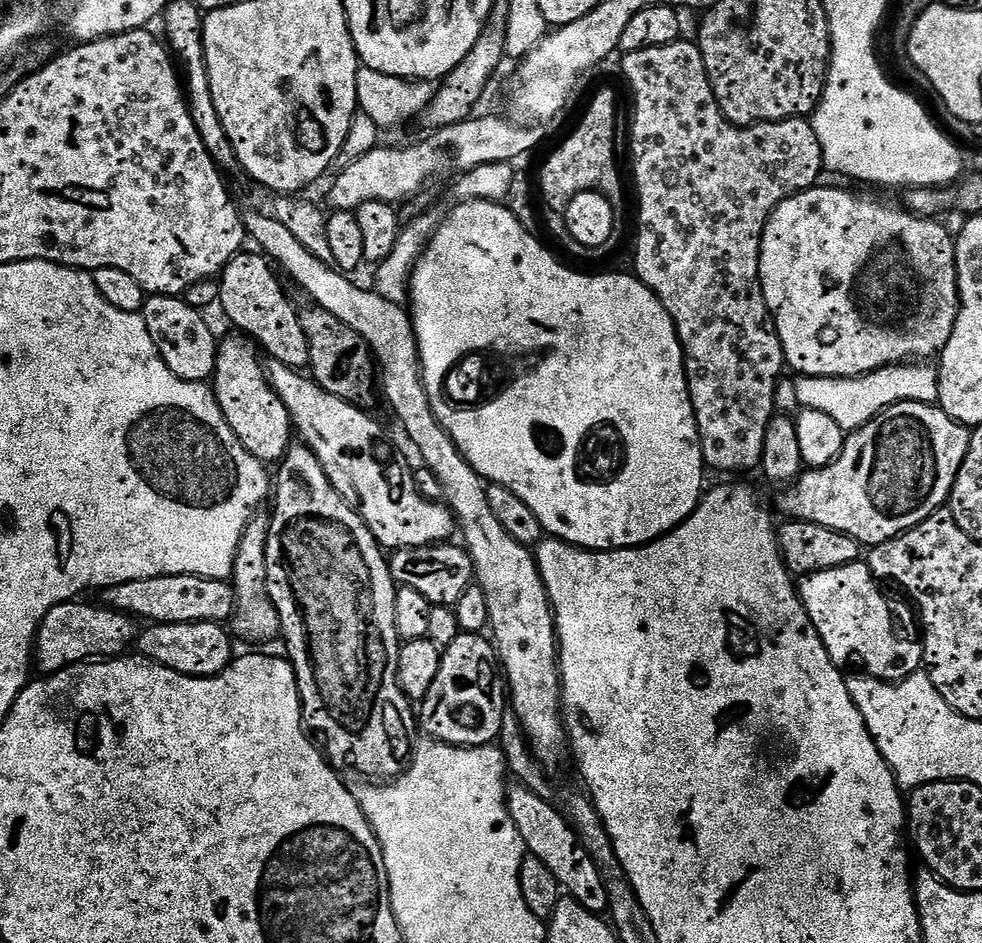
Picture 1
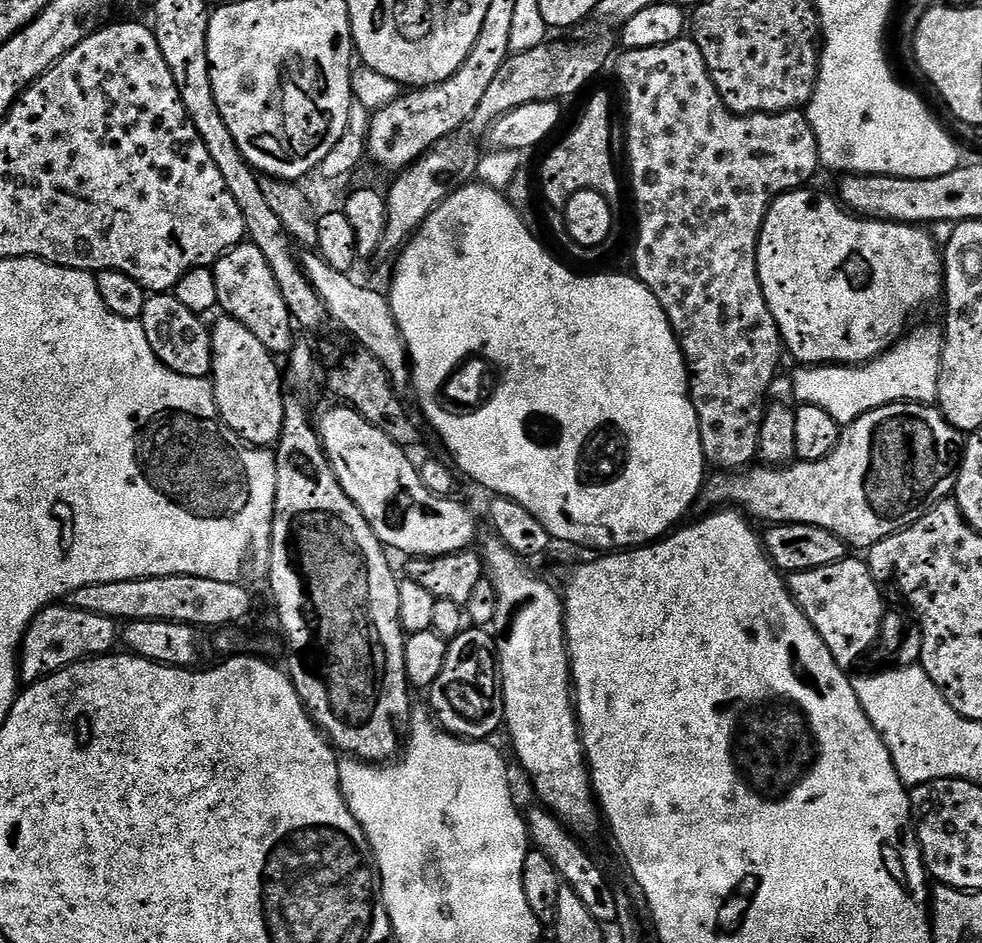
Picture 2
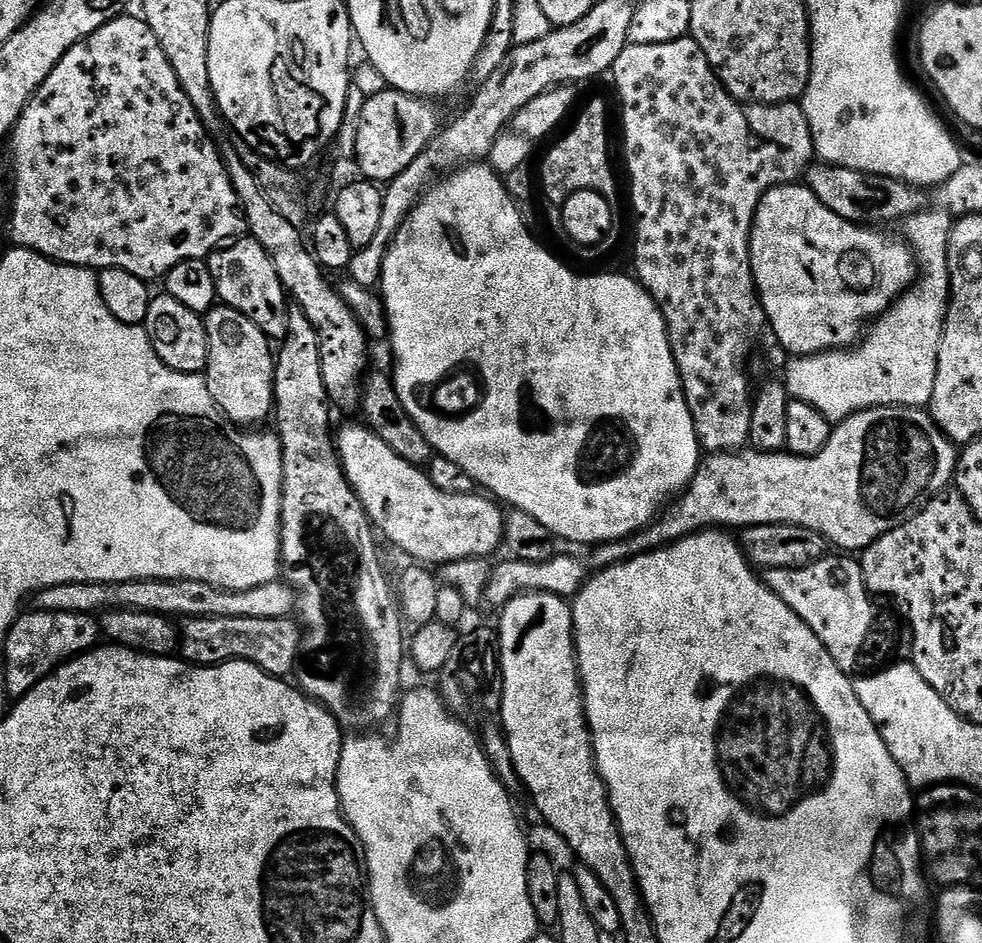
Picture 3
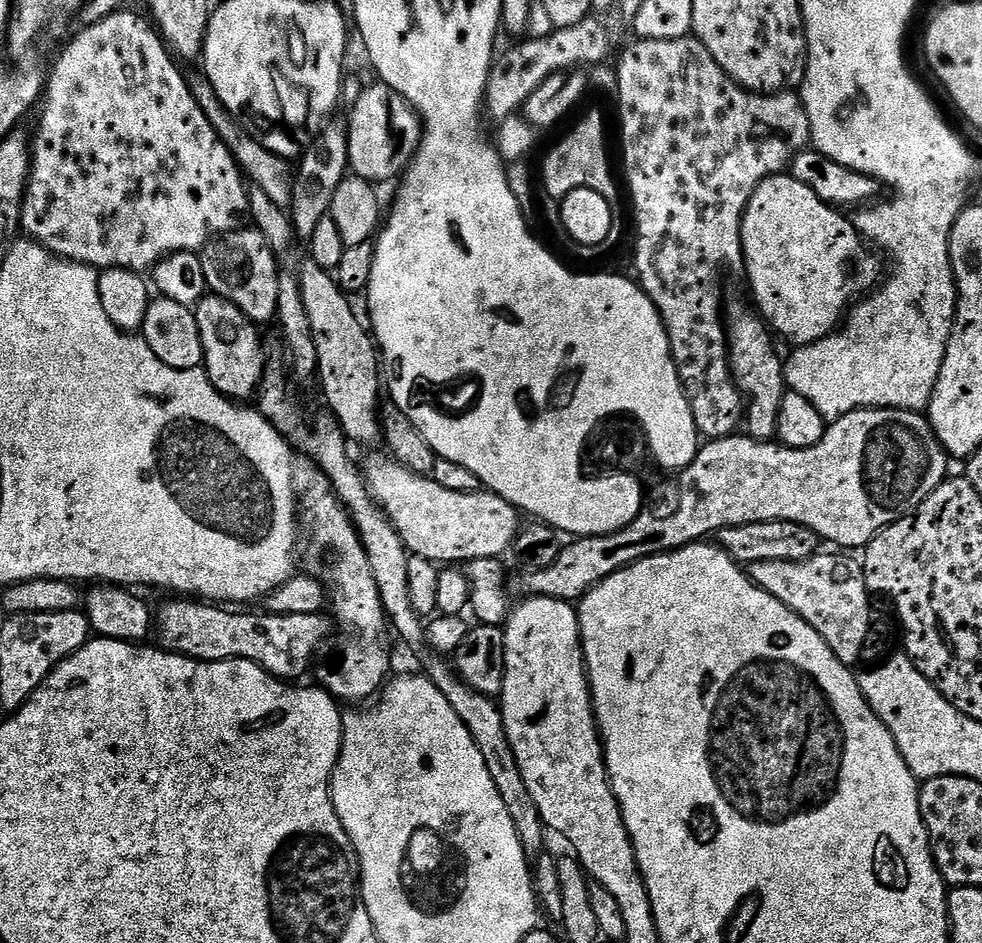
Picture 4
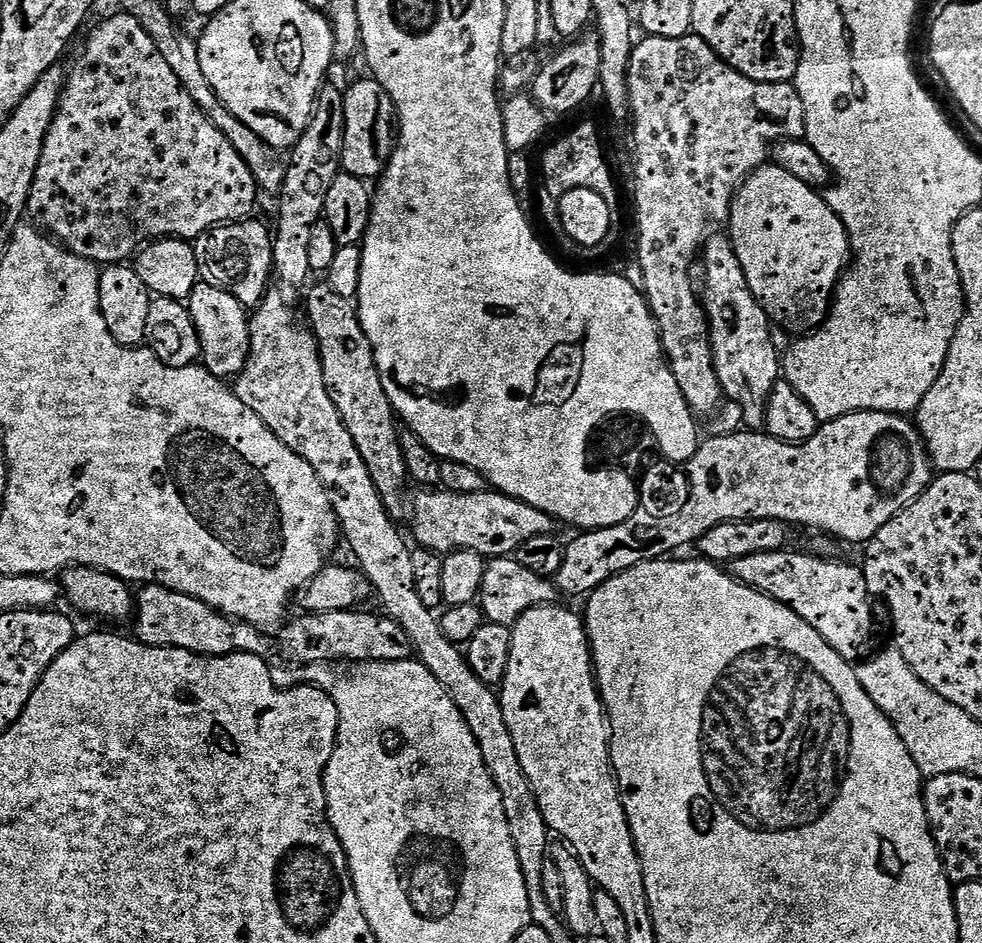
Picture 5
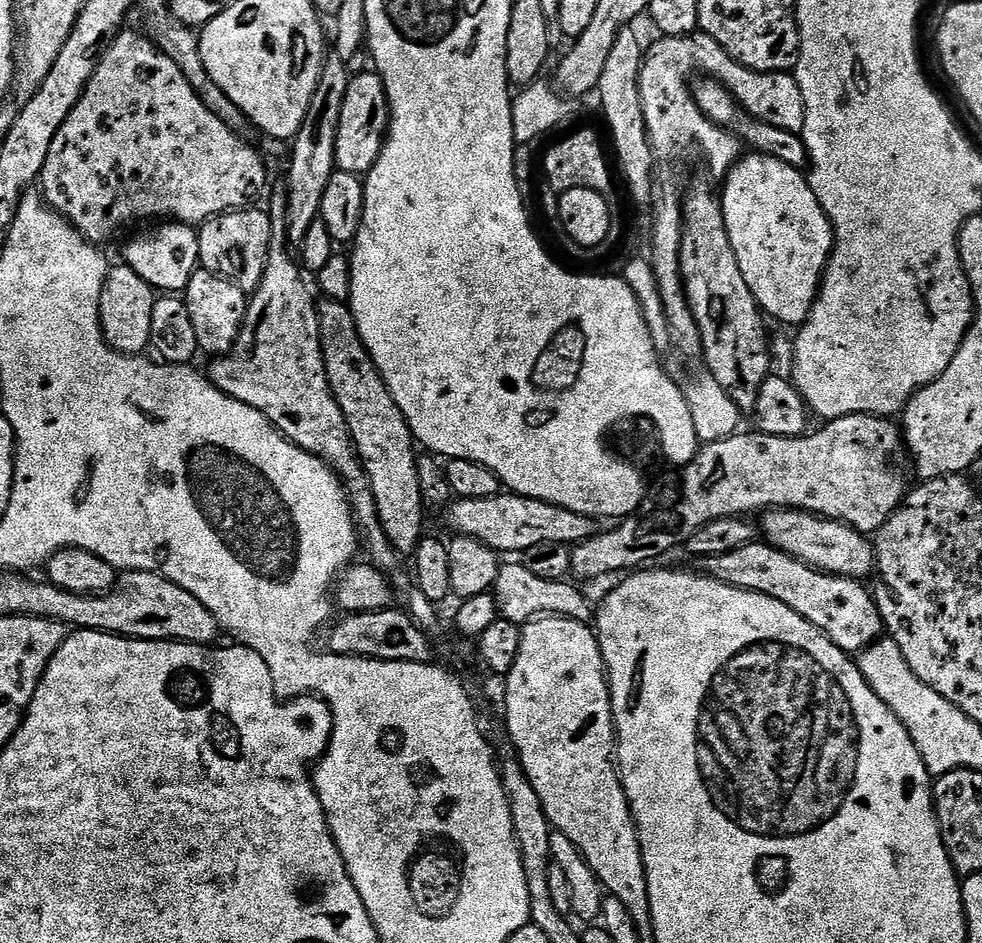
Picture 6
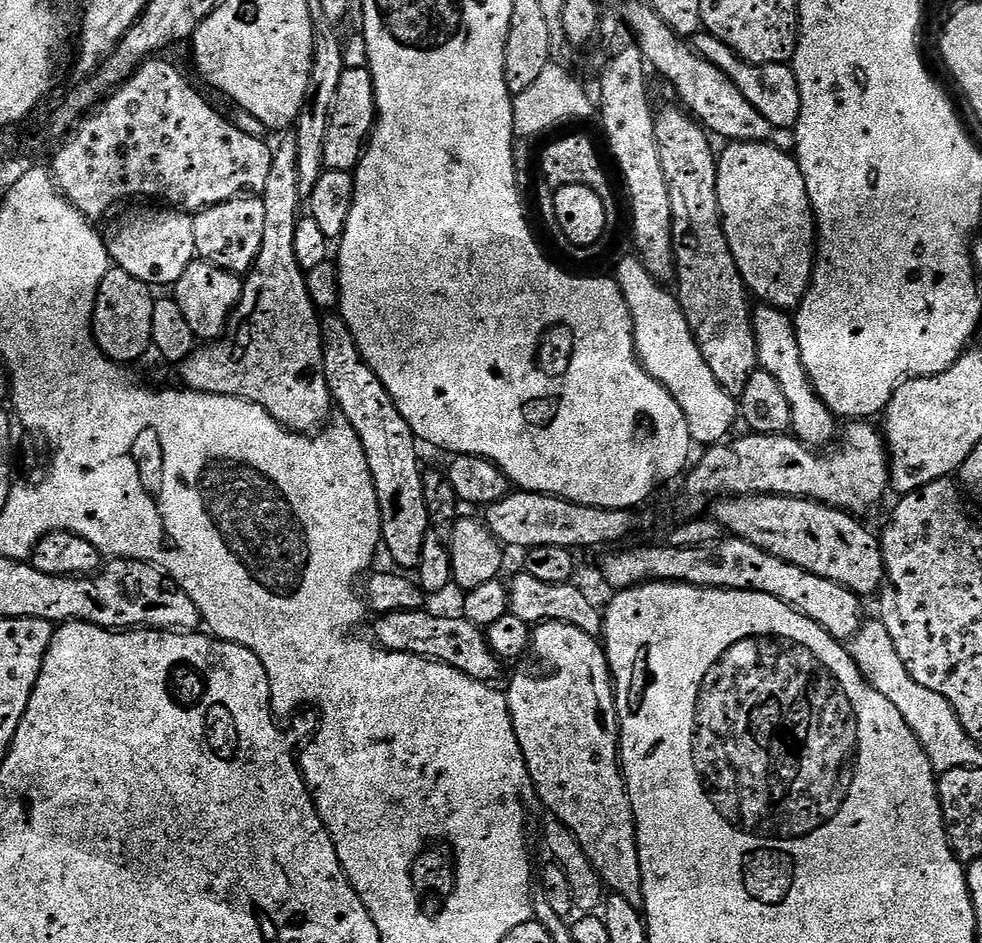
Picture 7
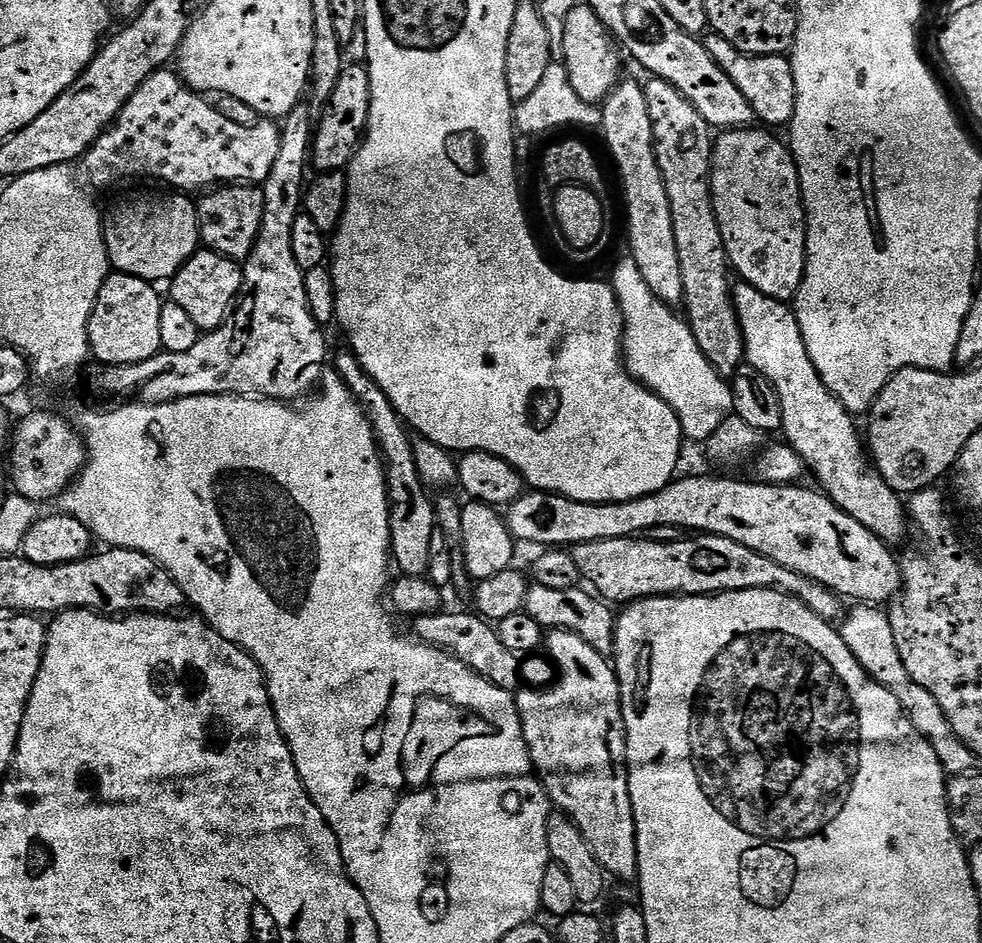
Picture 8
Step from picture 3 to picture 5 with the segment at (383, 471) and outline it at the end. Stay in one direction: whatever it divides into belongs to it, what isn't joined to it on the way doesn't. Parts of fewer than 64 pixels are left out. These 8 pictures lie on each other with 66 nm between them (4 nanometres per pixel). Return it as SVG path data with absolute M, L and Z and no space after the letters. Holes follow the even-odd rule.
M424 490L414 500L410 512L410 525L416 535L415 543L431 552L447 554L457 548L477 552L485 558L512 556L530 538L551 536L554 521L550 514L538 510L503 492L489 490L478 494L458 494L443 490Z

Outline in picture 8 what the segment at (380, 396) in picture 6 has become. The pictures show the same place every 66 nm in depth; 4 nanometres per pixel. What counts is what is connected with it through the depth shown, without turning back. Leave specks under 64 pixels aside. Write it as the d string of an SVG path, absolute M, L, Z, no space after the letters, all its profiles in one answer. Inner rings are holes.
M344 350L344 353L337 358L334 371L342 377L344 385L364 405L368 421L376 432L376 443L380 445L380 455L386 461L390 509L388 521L392 539L391 559L394 561L395 567L397 564L401 568L399 571L403 575L424 576L427 573L430 558L430 538L433 532L437 531L437 524L433 497L428 497L429 489L420 479L420 472L416 469L416 450L413 437L402 417L397 414L390 398L386 398L386 394L373 382L370 374L361 366L360 359L351 350Z

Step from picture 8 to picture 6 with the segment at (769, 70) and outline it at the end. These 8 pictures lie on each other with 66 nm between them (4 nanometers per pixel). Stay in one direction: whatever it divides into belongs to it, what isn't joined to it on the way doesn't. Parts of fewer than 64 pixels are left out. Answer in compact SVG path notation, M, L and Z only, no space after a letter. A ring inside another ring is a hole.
M695 31L690 36L665 36L656 38L651 45L647 45L644 61L640 67L638 78L638 90L642 94L642 114L646 118L646 134L652 147L653 157L664 164L676 164L679 162L685 148L692 148L697 144L700 147L700 156L708 163L708 168L719 178L727 177L727 174L742 155L742 141L740 137L729 132L727 128L706 126L700 115L700 109L695 107L690 99L690 92L684 89L684 83L688 80L691 72L702 73L705 77L720 81L725 88L732 91L740 107L750 116L766 122L775 128L790 130L791 132L803 133L806 122L806 102L802 99L802 90L798 86L795 75L792 72L755 72L746 66L742 66L714 38L710 38L705 32Z

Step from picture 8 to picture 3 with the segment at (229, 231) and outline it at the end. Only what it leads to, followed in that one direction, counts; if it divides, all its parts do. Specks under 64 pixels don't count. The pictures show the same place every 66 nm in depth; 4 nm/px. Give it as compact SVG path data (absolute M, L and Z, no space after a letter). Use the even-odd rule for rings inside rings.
M245 234L211 252L206 263L214 278L219 303L225 308L238 310L238 314L246 314L246 318L250 318L250 322L254 322L254 326L258 326L258 330L262 330L262 334L266 334L269 341L283 340L290 304L278 278L278 270L274 270L270 254L262 250L259 242Z

